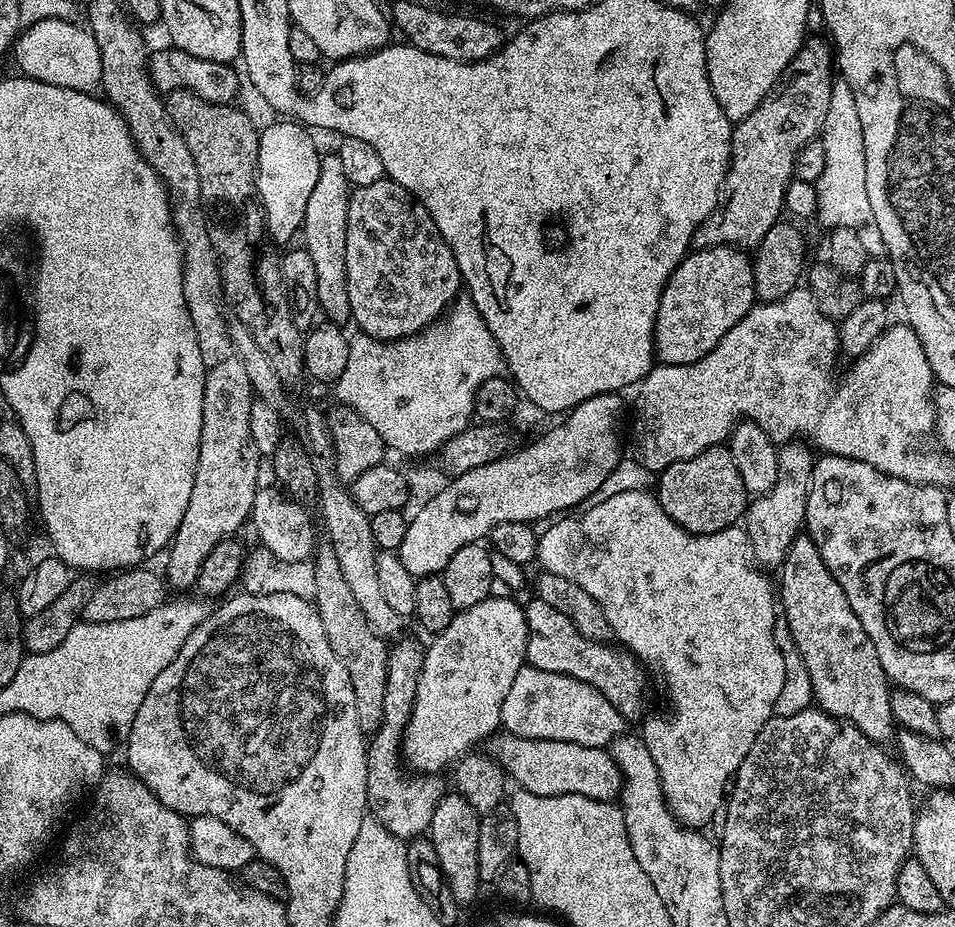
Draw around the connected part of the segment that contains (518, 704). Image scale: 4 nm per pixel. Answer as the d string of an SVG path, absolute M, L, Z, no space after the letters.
M525 666L518 670L518 674L514 674L514 682L510 685L510 691L508 691L506 694L506 702L502 702L502 714L500 715L500 722L503 731L514 734L515 736L521 736L522 738L542 738L543 740L553 740L554 742L578 742L578 746L608 748L612 741L625 731L624 724L626 724L626 718L594 686L590 686L586 682L582 682L573 676L567 676L566 674L554 674L550 670L538 670L537 668L531 666Z

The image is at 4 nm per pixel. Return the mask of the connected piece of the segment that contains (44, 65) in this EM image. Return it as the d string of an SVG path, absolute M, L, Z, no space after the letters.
M47 20L29 24L16 37L15 52L19 71L29 80L41 80L50 86L87 93L100 88L102 54L98 52L98 42L94 42L91 32L79 23Z

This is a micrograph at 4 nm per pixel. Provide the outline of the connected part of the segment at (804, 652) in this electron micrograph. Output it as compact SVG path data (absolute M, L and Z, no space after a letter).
M807 534L794 538L778 573L778 604L798 646L798 654L806 662L806 670L810 670L813 701L820 711L858 726L875 744L891 741L894 736L892 693L889 678L878 662L878 650L874 650L870 634L862 630L862 622L850 610L842 586L838 586L826 562L822 562L818 546L814 546Z

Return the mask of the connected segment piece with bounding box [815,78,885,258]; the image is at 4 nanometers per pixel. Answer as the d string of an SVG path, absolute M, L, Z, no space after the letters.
M843 78L833 79L830 110L826 114L822 139L826 146L826 170L822 170L815 183L815 215L825 224L825 229L856 229L869 257L883 257L882 230L878 230L878 222L874 222L874 210L870 210L870 198L866 198L866 150L862 142L862 122L854 107L854 94L850 94L850 86Z

